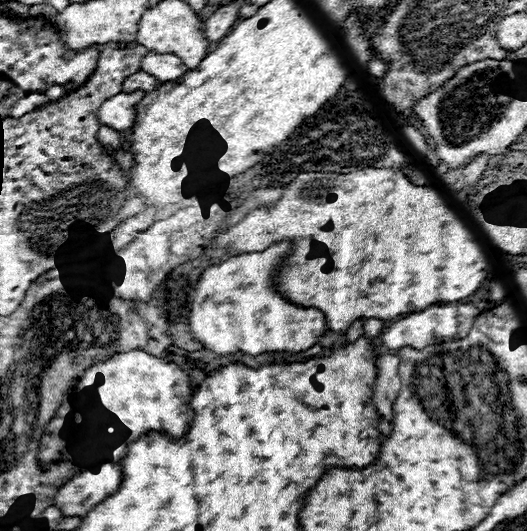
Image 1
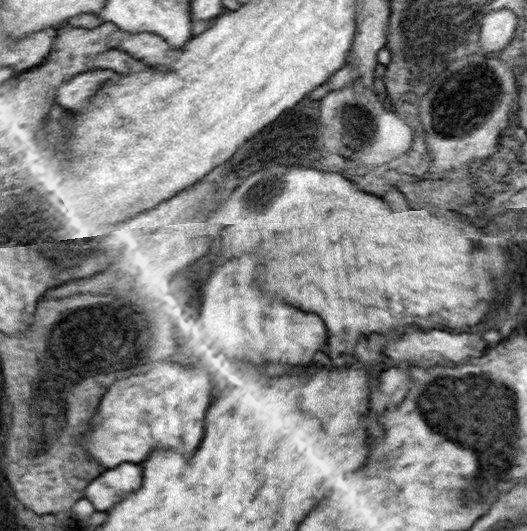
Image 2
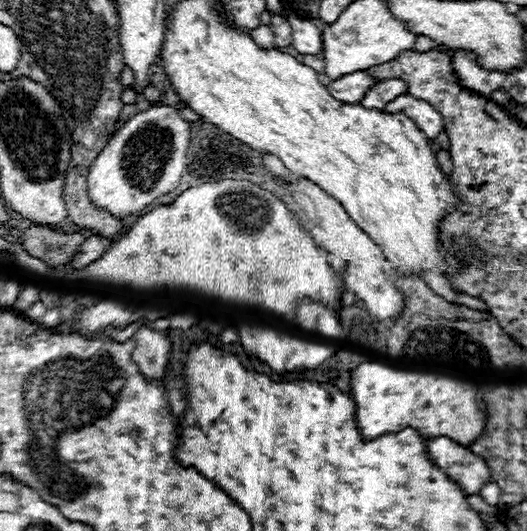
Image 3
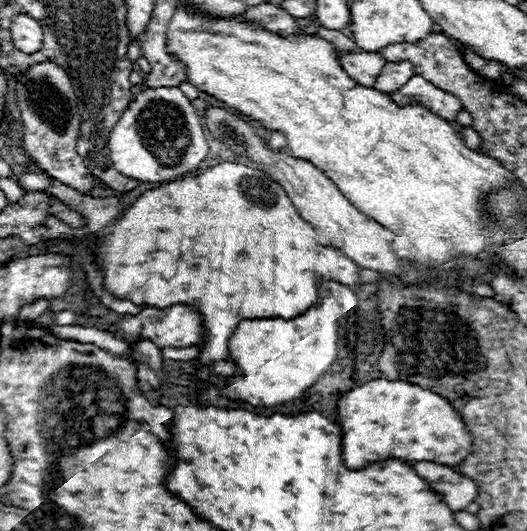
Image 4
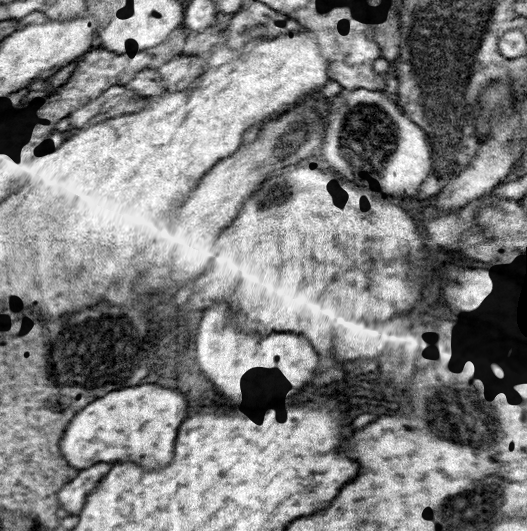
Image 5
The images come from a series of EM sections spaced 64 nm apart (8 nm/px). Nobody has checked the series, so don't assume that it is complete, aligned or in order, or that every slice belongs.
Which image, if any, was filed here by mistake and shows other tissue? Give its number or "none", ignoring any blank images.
none

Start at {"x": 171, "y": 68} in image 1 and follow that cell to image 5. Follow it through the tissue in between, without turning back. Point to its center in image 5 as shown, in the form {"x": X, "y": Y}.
{"x": 182, "y": 72}

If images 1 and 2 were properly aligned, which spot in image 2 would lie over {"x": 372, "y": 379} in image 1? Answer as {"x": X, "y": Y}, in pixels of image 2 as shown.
{"x": 374, "y": 393}

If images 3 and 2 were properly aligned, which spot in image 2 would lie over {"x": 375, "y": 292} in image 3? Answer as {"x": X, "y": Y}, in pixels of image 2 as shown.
{"x": 168, "y": 260}

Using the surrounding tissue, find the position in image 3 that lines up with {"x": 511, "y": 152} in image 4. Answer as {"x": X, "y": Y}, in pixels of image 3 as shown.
{"x": 485, "y": 185}

